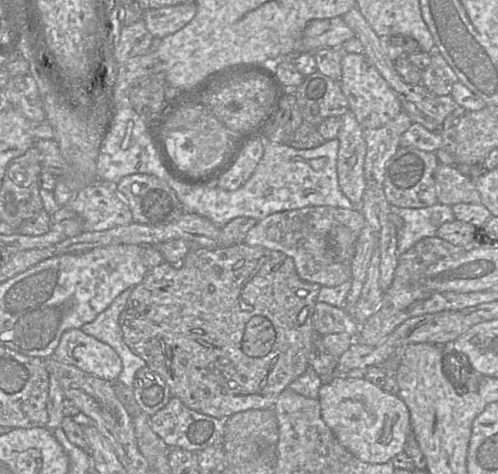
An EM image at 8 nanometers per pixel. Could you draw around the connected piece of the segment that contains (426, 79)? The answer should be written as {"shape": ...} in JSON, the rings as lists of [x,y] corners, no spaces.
{"shape":[[[438,51],[432,52],[430,65],[421,72],[421,84],[435,95],[447,96],[458,80],[444,57]]]}

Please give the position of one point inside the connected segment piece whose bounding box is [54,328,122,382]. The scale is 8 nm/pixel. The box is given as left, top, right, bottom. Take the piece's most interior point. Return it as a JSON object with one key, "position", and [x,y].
{"position":[76,348]}

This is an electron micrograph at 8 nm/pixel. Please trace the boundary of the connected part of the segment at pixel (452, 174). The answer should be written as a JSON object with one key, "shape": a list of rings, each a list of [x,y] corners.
{"shape":[[[439,163],[434,178],[438,190],[438,203],[450,206],[459,203],[481,204],[481,196],[475,184],[456,166]]]}

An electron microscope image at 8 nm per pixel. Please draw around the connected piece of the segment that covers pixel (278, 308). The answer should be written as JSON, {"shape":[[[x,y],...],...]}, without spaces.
{"shape":[[[244,243],[225,248],[192,247],[180,263],[164,261],[148,270],[144,279],[133,287],[126,306],[120,313],[119,324],[125,344],[164,379],[172,397],[179,398],[185,406],[198,413],[224,421],[233,414],[247,410],[273,409],[281,392],[305,372],[309,366],[309,353],[316,335],[313,315],[321,287],[317,283],[303,280],[298,275],[294,260],[279,251]]]}

